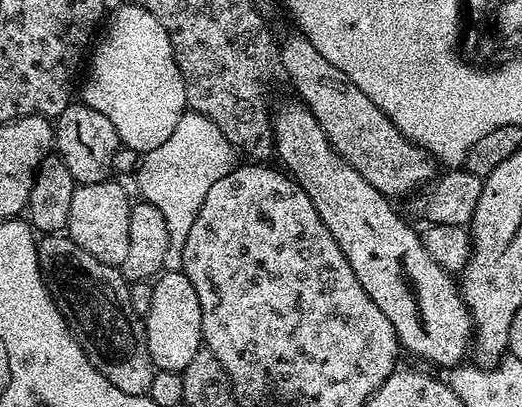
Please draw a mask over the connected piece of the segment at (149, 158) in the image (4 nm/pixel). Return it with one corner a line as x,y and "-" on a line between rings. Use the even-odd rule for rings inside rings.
186,112
178,120
174,132
170,132
170,140
163,142
158,148
147,151
136,170
136,186
140,189
139,197
143,201
154,204
158,212
166,219
166,233
170,236
170,245
166,247
164,270
178,270
182,267
182,248
186,244
186,236
190,232
190,224
194,224
194,216
202,208
206,200
206,192
222,180
238,165
237,147
226,140
226,136
206,116
195,112

